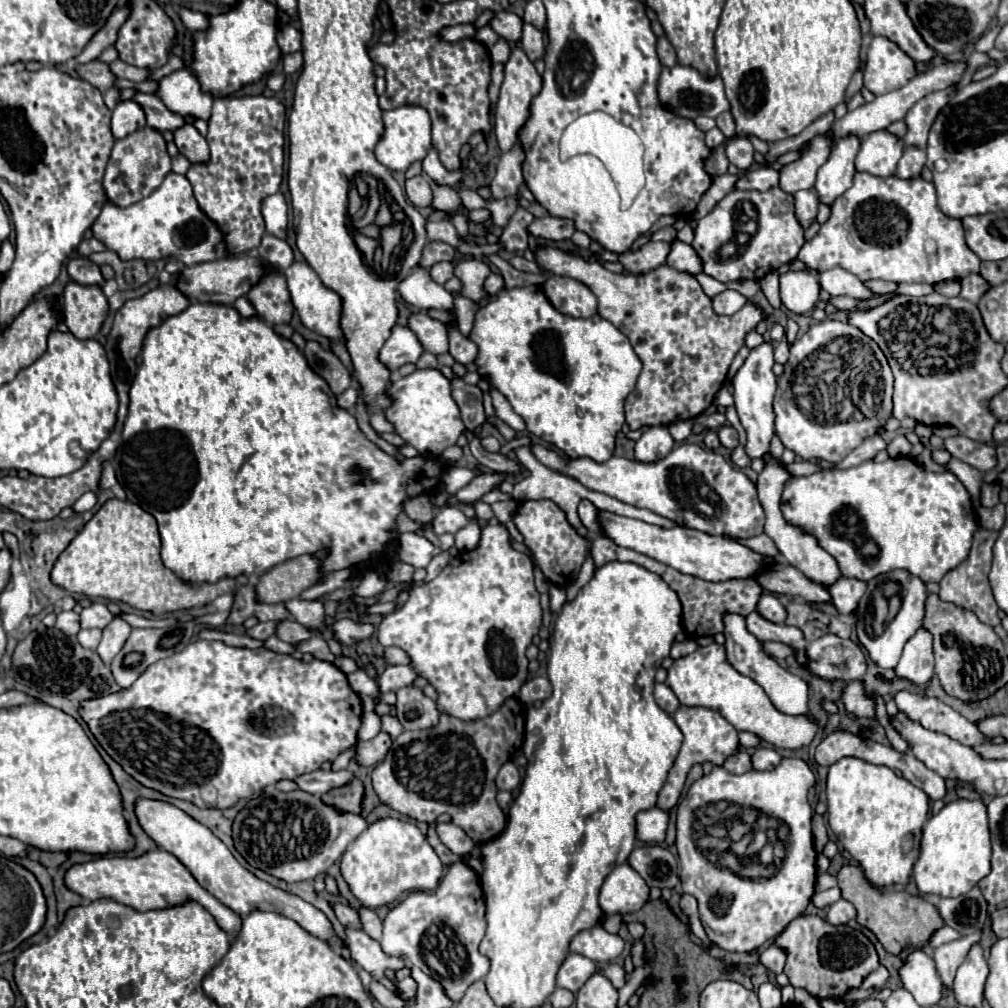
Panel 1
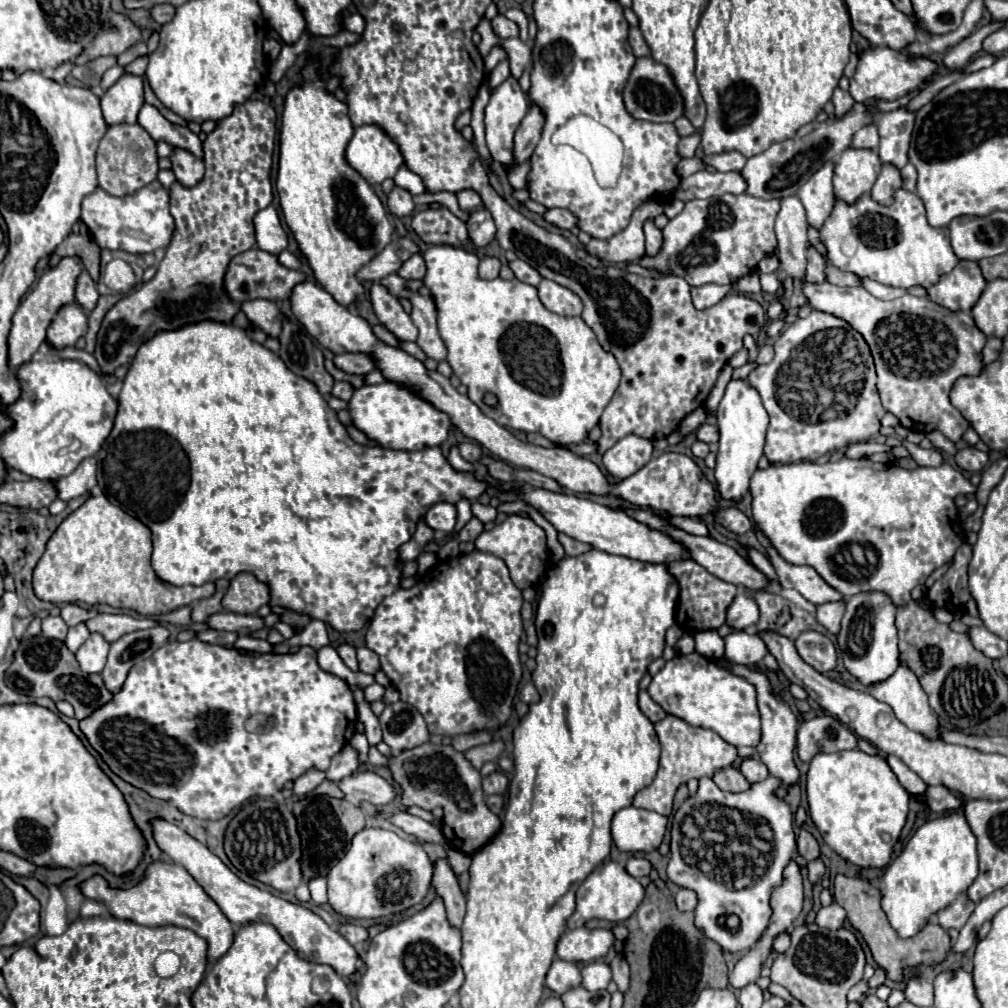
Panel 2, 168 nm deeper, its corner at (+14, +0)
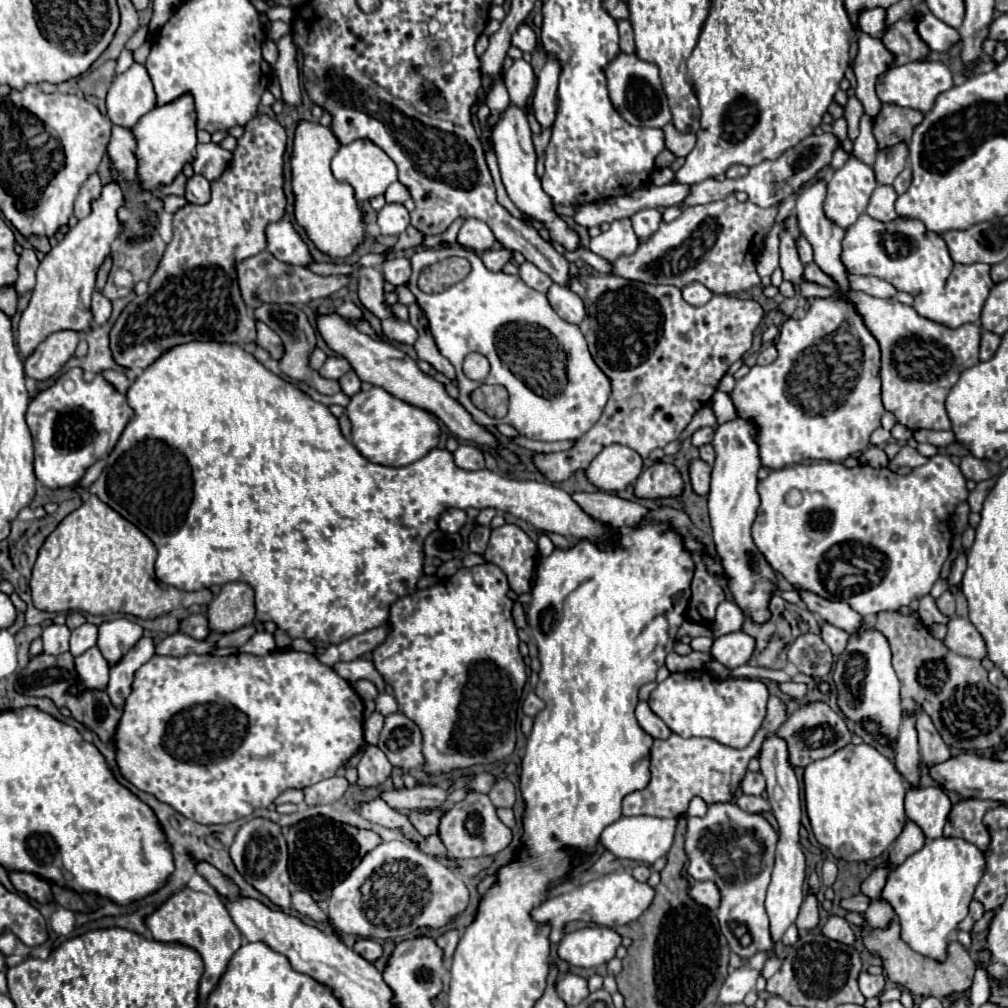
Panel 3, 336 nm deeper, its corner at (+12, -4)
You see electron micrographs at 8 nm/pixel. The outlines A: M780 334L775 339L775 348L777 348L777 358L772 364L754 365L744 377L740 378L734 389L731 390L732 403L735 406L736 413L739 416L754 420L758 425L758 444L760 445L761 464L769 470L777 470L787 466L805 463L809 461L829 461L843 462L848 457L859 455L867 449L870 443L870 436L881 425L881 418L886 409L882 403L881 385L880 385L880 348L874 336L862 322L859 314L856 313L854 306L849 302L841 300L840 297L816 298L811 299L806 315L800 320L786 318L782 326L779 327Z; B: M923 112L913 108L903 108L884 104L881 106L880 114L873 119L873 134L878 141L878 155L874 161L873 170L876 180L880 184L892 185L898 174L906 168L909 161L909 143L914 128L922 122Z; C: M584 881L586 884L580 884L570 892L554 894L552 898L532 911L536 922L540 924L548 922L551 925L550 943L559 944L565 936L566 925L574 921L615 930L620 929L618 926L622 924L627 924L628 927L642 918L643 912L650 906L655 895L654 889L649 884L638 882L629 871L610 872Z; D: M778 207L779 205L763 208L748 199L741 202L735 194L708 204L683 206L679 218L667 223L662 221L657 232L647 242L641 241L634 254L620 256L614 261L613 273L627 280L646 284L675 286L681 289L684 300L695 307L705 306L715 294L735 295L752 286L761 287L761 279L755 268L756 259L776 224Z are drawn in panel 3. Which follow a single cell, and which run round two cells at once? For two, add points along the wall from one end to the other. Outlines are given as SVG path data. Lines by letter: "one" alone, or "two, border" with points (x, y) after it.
A: one
B: two, border (908, 143), (900, 140), (879, 149)
C: one
D: two, border (680, 288), (690, 283), (698, 282), (702, 283), (714, 295)

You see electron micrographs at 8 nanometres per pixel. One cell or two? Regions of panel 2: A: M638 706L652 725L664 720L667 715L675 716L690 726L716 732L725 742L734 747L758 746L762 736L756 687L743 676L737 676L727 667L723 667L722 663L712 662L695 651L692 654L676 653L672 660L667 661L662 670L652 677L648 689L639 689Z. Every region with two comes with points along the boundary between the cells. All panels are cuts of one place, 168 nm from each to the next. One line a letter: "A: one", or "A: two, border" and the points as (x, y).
A: two, border (647, 690), (650, 697), (666, 715)

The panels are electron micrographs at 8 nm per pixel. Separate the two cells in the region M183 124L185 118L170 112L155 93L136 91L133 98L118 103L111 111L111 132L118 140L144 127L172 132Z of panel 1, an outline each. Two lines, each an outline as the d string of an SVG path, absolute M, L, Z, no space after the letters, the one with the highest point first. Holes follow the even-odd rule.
M136 91L136 94L131 99L143 108L146 127L155 128L157 131L169 130L172 132L185 124L185 118L170 112L155 93Z
M132 99L118 103L114 111L111 111L111 132L114 139L126 138L131 132L144 127L146 118L143 108Z

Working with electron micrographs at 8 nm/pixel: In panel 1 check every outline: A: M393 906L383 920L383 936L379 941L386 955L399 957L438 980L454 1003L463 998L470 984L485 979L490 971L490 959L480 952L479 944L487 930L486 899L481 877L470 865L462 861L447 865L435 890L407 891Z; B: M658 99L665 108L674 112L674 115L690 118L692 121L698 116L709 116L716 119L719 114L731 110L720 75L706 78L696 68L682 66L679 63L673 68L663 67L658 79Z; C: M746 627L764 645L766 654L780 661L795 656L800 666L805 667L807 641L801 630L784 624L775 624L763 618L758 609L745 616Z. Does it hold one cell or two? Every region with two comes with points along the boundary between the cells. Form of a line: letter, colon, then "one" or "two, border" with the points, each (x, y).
A: one
B: one
C: two, border (763, 643), (770, 640), (785, 642), (794, 649), (795, 655)

